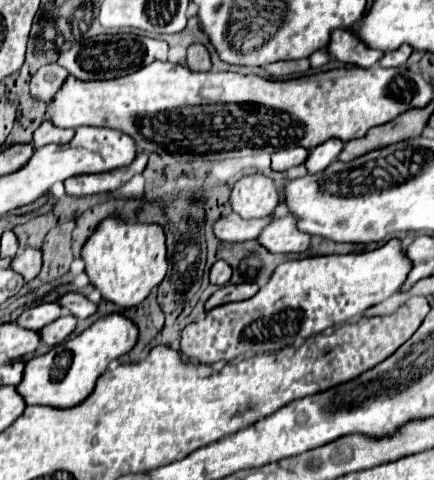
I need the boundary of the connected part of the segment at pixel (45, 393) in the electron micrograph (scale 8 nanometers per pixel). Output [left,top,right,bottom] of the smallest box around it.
[17,313,137,409]

